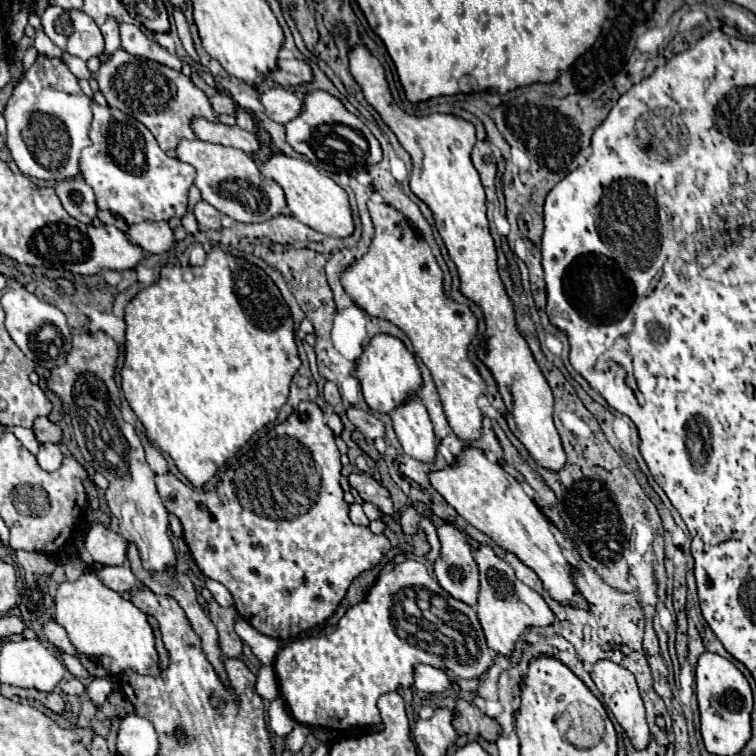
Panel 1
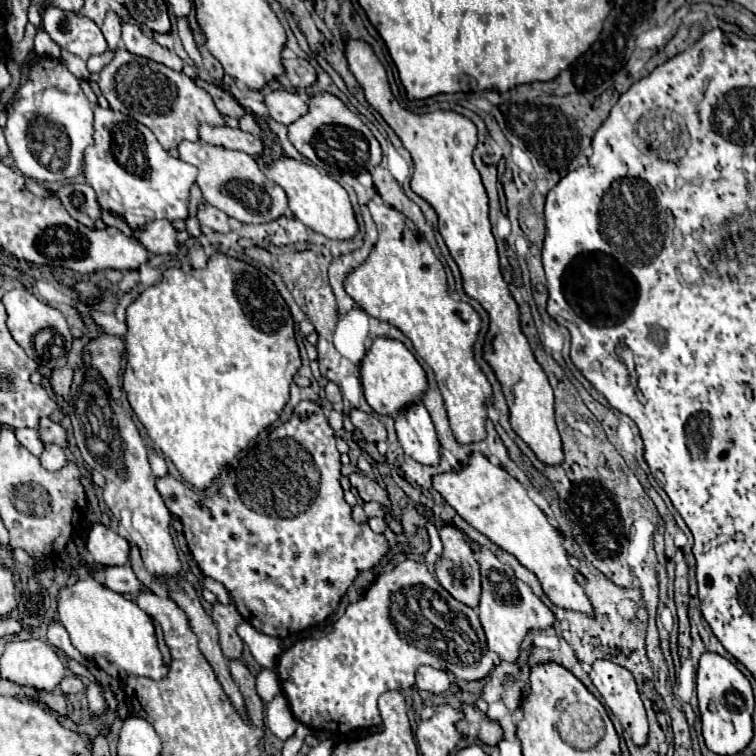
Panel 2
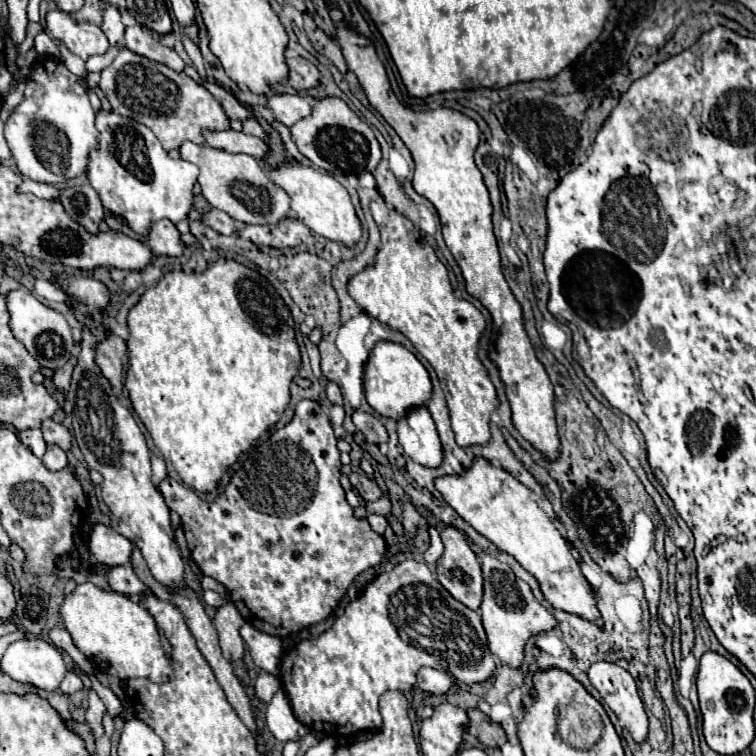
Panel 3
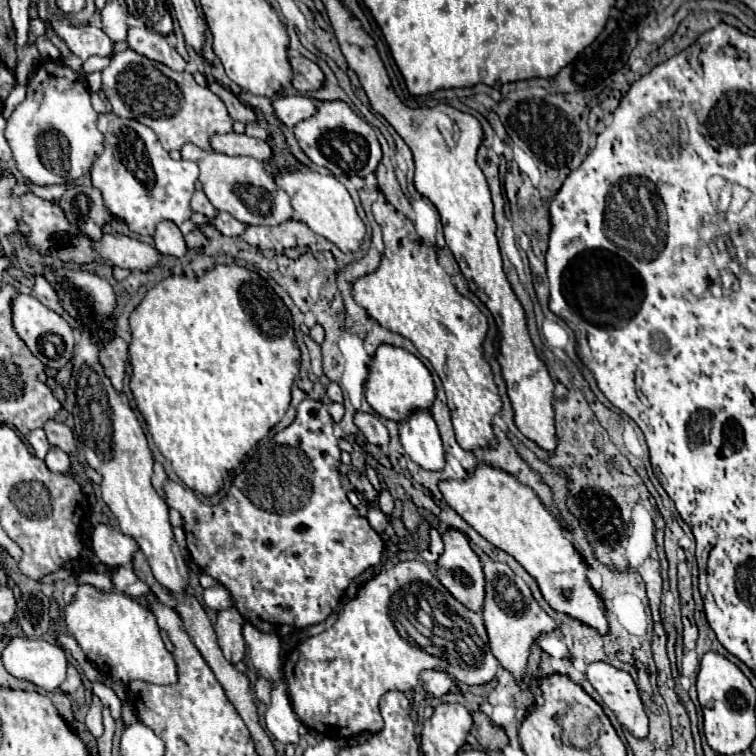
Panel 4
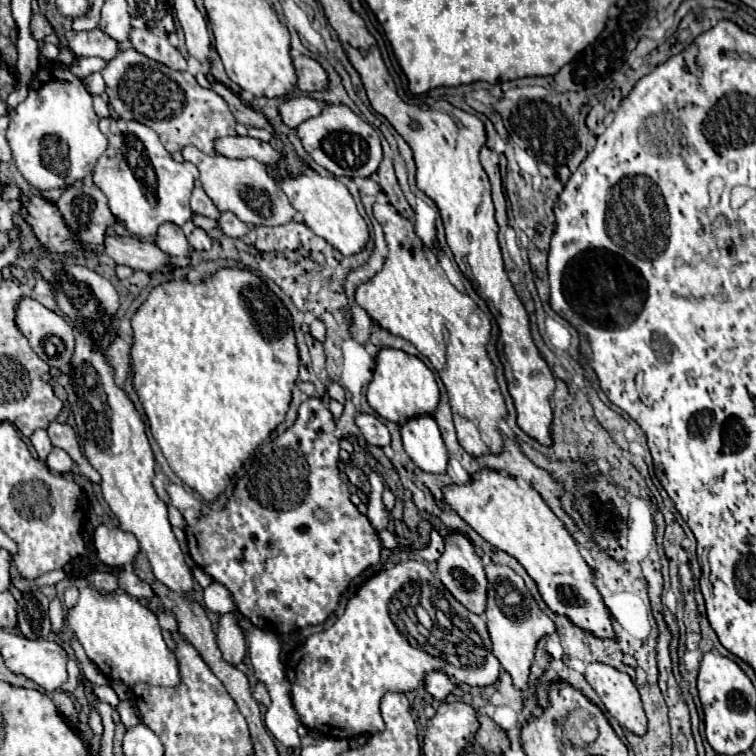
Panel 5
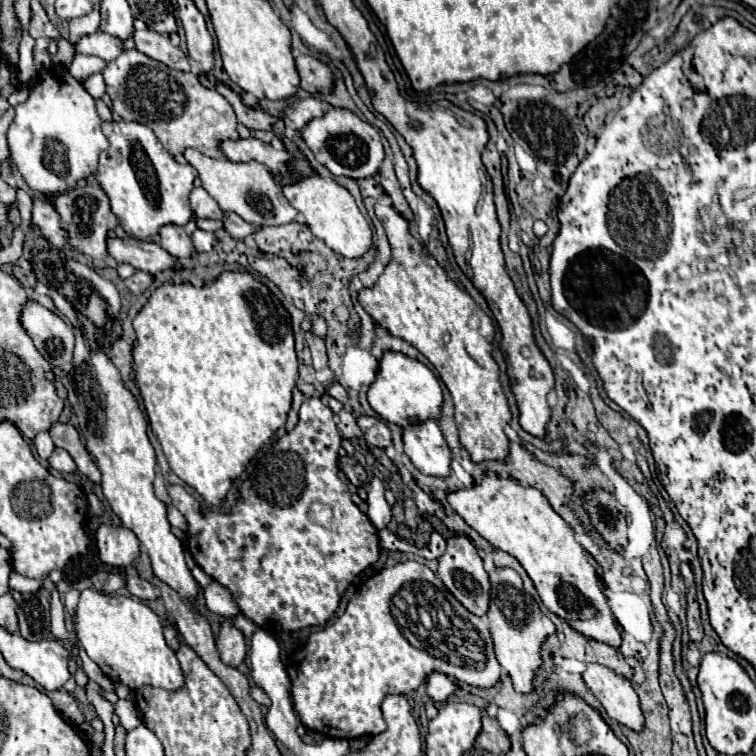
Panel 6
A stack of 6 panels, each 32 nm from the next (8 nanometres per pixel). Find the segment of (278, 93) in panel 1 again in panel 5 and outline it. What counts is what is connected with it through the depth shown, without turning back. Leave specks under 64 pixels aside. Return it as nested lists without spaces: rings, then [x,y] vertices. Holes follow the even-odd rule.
[[[296,96],[296,98],[284,98],[280,104],[278,104],[278,112],[280,112],[280,118],[284,120],[284,124],[288,128],[296,128],[298,124],[302,124],[304,120],[312,118],[312,116],[318,116],[320,114],[320,108],[322,104],[314,98],[308,98],[308,96]]]

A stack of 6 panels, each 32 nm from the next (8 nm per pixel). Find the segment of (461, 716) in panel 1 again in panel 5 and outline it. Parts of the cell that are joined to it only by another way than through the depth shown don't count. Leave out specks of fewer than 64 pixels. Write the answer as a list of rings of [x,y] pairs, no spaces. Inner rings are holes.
[[[484,712],[478,714],[478,722],[480,722],[480,728],[478,728],[478,732],[474,734],[474,738],[476,738],[476,742],[478,742],[484,750],[504,752],[504,750],[510,746],[506,732],[504,732],[494,720],[490,720]]]

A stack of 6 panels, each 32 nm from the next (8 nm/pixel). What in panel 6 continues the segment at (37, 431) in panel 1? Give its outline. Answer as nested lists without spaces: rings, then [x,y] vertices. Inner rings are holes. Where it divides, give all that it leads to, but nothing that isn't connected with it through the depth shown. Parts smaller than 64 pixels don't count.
[[[56,422],[52,428],[50,428],[50,438],[54,440],[54,446],[58,448],[64,448],[72,460],[76,462],[76,466],[80,468],[80,472],[84,476],[88,476],[92,482],[100,484],[100,472],[98,468],[92,464],[92,456],[88,456],[84,444],[80,442],[80,436],[76,432],[76,428],[72,424],[62,424],[62,422]]]

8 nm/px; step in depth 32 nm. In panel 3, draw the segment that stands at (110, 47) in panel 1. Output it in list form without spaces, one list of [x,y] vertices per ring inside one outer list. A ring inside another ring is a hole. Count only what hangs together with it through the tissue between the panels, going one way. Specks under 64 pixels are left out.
[[[108,8],[104,12],[104,22],[102,22],[102,32],[106,34],[110,46],[116,46],[122,36],[124,36],[124,24],[122,24],[122,16],[118,12],[118,8]]]

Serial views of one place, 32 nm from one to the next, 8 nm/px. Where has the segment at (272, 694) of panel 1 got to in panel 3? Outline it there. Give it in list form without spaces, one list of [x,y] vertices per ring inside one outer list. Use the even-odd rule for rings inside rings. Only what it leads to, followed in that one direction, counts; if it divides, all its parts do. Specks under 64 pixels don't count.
[[[270,674],[258,676],[254,688],[256,688],[256,696],[258,696],[262,702],[268,704],[268,700],[272,700],[272,696],[274,696],[274,694],[278,692],[278,688],[280,688],[280,680],[274,678],[274,676],[270,676]]]

